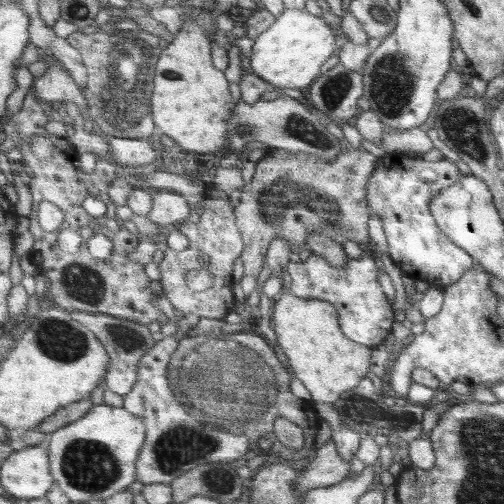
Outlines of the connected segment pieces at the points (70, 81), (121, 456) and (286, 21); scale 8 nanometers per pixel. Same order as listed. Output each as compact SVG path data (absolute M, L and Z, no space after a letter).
M51 63L49 70L34 79L32 84L38 102L64 102L72 100L85 112L86 97L78 88L72 74Z
M108 404L93 406L82 418L48 434L51 474L72 503L105 500L123 493L136 481L136 462L145 441L145 424L138 416Z
M285 8L268 29L253 39L249 58L252 71L258 80L266 81L276 88L308 88L308 84L312 84L320 74L320 66L338 50L332 26L326 24L322 16L312 15L305 8Z

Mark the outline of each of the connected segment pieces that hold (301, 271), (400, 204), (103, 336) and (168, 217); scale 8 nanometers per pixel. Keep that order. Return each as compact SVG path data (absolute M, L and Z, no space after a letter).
M372 250L367 251L360 259L349 258L347 266L343 270L337 270L320 258L320 255L312 253L305 262L289 262L287 271L292 278L290 291L293 296L330 302L339 312L343 334L353 342L375 348L392 334L394 312L386 302L378 281L378 268L374 266L372 257Z
M390 152L378 159L372 176L368 178L368 210L380 217L386 239L384 249L401 271L413 281L427 282L429 287L455 285L473 269L471 255L440 230L431 212L431 202L436 195L456 181L460 181L460 172L450 159L440 156L427 160L423 155L412 158L404 152Z
M80 310L70 311L72 318L77 319L88 330L94 332L99 338L100 344L107 350L110 357L110 364L107 370L107 376L104 377L104 386L107 386L112 392L124 396L130 392L138 376L138 366L140 358L154 347L157 342L152 338L148 326L127 320L126 318L110 316L106 313L88 313Z
M160 189L153 191L153 205L148 219L163 226L187 221L192 212L184 196L174 190Z

